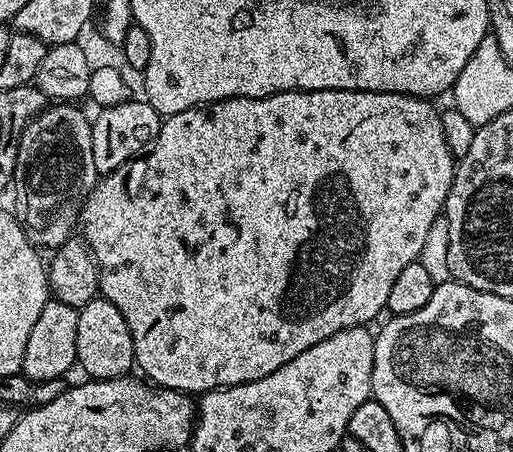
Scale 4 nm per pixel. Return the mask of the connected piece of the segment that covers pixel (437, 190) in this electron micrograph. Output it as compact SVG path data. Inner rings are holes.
M287 90L281 94L271 94L265 98L224 98L220 102L213 102L203 108L169 114L161 121L158 136L152 141L152 145L147 151L137 157L122 164L116 170L103 175L97 181L95 188L83 199L82 209L78 214L78 226L82 231L82 237L92 249L92 254L96 257L96 267L100 270L100 294L118 312L122 312L122 320L126 320L126 328L130 328L130 340L134 340L135 365L140 366L139 373L143 375L149 383L162 386L165 390L181 390L189 396L199 396L207 390L218 390L221 386L237 386L246 384L254 380L262 380L262 376L270 376L270 372L278 372L282 364L294 360L298 352L306 352L306 348L314 348L326 336L334 336L334 332L342 332L342 328L354 328L355 326L368 326L381 313L385 313L388 301L390 300L390 287L394 280L404 269L406 264L417 261L422 252L426 236L430 233L434 220L442 214L444 201L450 192L452 177L456 174L457 159L452 157L451 150L447 146L447 138L443 132L443 122L440 119L441 111L432 107L433 103L427 98L415 98L409 94L391 94L390 92L366 92L365 90ZM354 192L356 198L360 198L360 206L364 206L364 214L368 214L368 258L364 258L364 266L360 266L360 274L356 274L356 282L352 282L352 290L336 290L336 282L340 282L344 276L340 276L340 240L344 240L344 224L346 220L354 218L354 212L358 212L358 204L354 202Z

